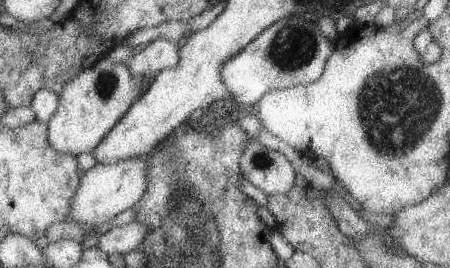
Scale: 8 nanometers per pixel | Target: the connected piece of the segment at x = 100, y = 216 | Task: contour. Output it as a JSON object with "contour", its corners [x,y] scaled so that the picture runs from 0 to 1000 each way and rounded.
{"contour":[[[327,582],[289,590],[260,608],[216,608],[173,672],[171,705],[153,743],[153,802],[144,825],[167,825],[211,854],[251,810],[296,776],[327,709]]]}

